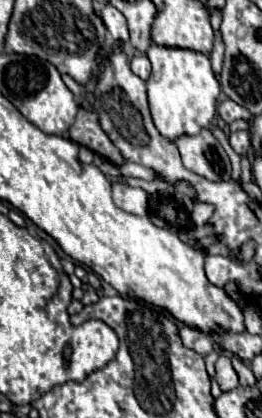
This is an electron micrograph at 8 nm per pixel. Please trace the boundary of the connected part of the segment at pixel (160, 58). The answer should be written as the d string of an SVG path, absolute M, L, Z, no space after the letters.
M151 44L147 56L153 64L151 76L147 80L147 96L157 130L165 138L175 140L175 136L195 134L209 126L215 116L217 98L221 94L221 86L213 74L209 56L187 48L167 48L157 44Z

